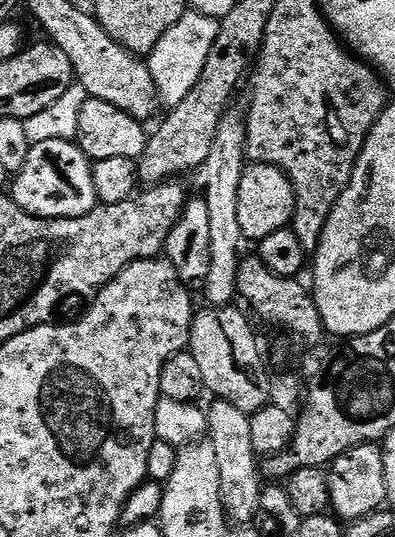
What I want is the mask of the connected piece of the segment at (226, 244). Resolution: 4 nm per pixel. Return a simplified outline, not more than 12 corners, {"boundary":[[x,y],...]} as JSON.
{"boundary":[[228,111],[201,170],[211,307],[237,297],[247,122]]}

